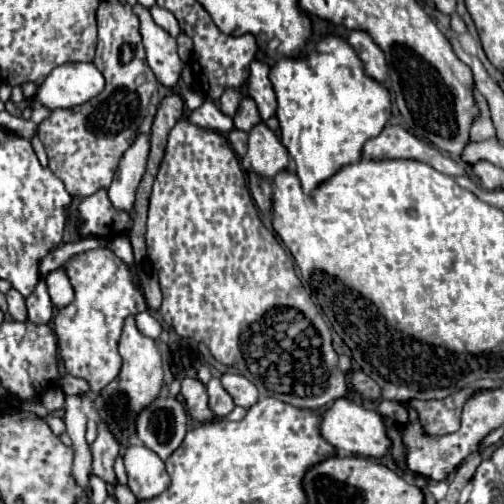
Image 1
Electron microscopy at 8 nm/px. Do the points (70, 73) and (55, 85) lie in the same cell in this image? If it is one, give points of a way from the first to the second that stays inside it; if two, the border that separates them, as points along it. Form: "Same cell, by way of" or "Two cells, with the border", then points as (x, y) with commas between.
Same cell, by way of (64, 73)

